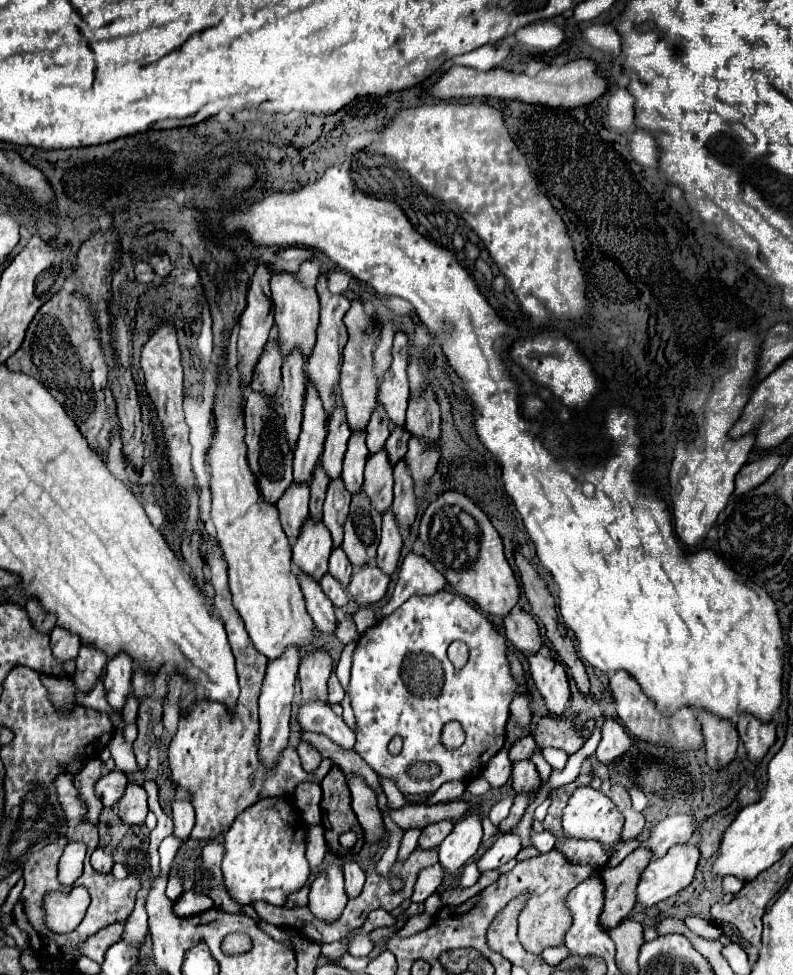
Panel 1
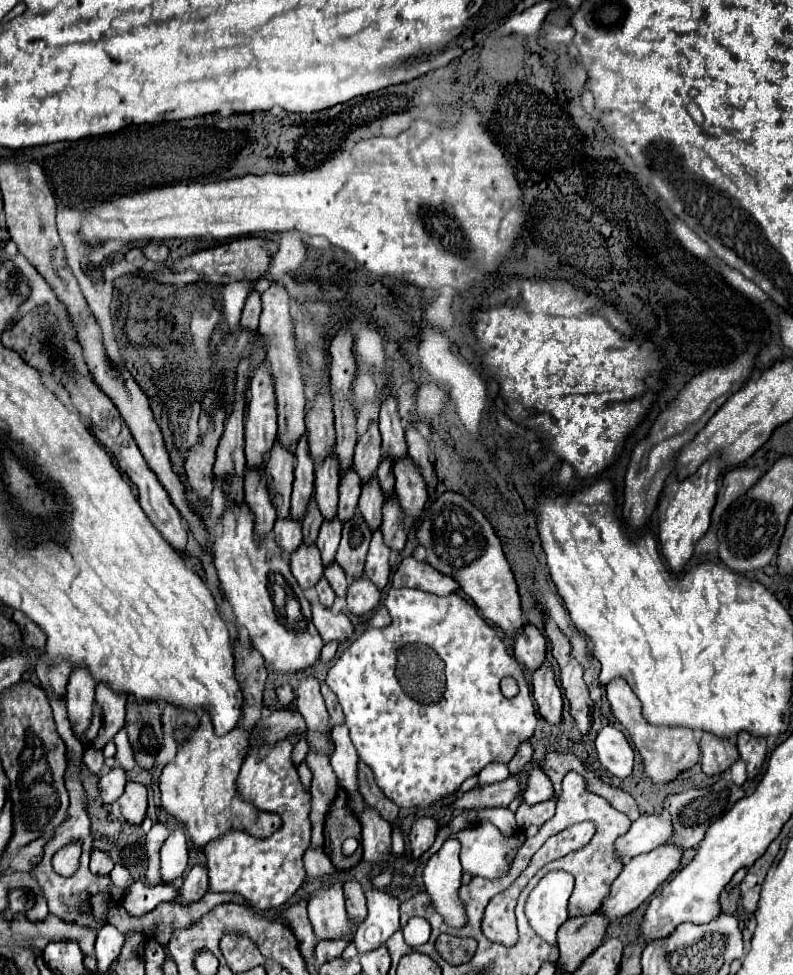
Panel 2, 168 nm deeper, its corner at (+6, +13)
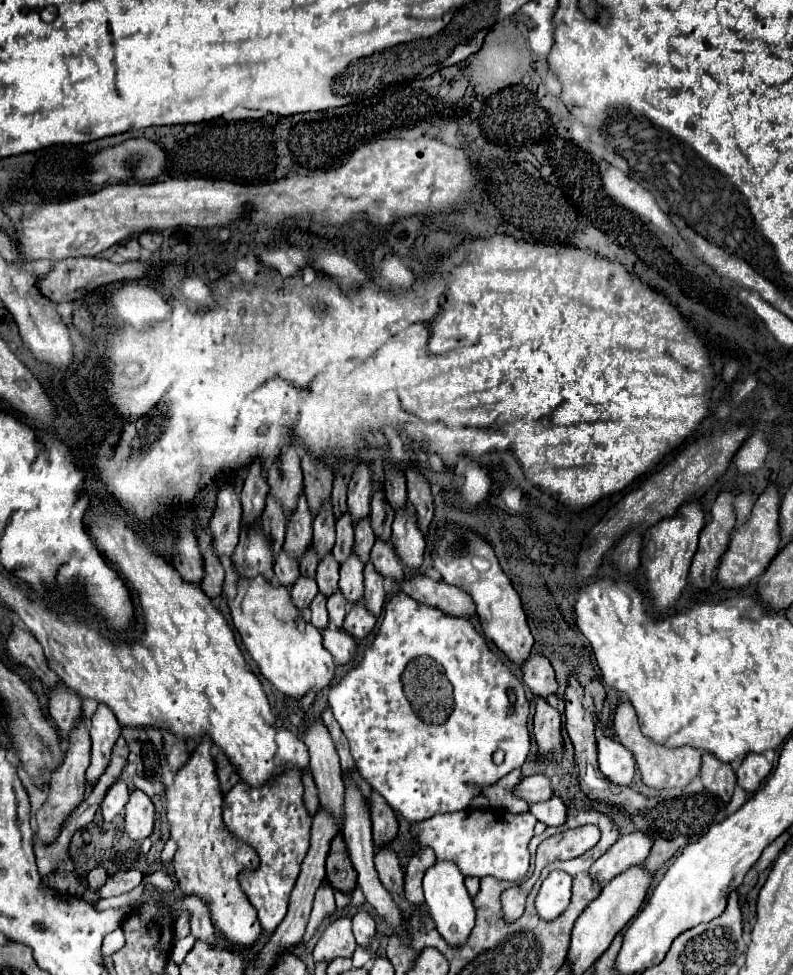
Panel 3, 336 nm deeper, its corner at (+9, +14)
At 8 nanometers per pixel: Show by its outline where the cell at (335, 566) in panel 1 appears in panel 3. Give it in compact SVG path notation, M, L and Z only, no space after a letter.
M336 592L332 598L328 598L328 616L330 616L330 624L334 624L336 628L342 628L344 624L344 618L348 614L348 606L346 606L346 600L340 592Z

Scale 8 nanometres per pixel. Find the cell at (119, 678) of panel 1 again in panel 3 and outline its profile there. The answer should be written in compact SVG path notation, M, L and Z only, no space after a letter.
M104 704L98 706L92 728L90 728L90 740L92 740L92 762L86 770L86 782L94 786L98 778L104 774L104 770L110 764L110 754L120 736L120 724L116 722L116 716L106 710Z

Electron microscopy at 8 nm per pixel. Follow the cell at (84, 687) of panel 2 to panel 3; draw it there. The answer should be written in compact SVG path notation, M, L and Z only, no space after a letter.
M82 720L76 726L76 730L72 732L64 764L60 768L56 768L56 772L52 774L52 786L48 790L48 800L36 812L38 840L40 842L52 844L56 840L56 836L60 834L62 824L70 818L70 814L76 810L76 806L80 806L80 802L84 800L84 794L86 794L86 778L84 778L84 774L86 774L88 764L90 764L90 734L88 734L88 728L86 728L86 720Z

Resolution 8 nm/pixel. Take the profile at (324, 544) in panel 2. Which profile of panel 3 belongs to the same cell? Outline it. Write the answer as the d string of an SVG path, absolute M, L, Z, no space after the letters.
M328 554L320 564L316 572L316 584L318 590L328 598L338 590L338 564L332 554Z

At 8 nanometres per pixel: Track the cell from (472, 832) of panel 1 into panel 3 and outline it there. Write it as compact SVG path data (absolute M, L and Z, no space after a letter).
M436 862L424 876L424 896L426 896L426 908L436 924L436 930L446 940L446 944L450 944L452 948L462 946L474 928L474 906L472 898L466 892L464 876L456 868L456 864Z

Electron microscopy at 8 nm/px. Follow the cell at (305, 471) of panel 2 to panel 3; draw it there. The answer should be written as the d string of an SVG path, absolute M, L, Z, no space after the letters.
M304 494L298 500L298 508L294 510L294 514L288 518L286 524L286 542L284 542L284 550L288 554L292 554L294 560L300 560L300 554L304 554L304 550L310 546L312 542L312 514L308 512L306 506L306 498Z

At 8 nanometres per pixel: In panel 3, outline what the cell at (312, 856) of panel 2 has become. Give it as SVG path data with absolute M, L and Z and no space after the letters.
M322 884L316 892L316 898L314 898L314 906L312 906L312 914L310 914L310 922L308 922L308 928L306 928L306 934L302 938L302 944L306 946L312 936L316 934L318 926L322 924L322 920L330 918L334 914L334 888L330 884Z

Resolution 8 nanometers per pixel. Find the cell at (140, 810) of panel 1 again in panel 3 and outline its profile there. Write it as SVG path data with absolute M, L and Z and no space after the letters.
M134 790L130 794L124 820L126 820L124 830L132 840L142 842L144 838L148 838L152 834L156 812L154 812L152 800L142 790Z

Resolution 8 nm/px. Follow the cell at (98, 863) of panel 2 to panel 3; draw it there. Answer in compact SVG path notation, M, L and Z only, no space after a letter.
M98 866L98 868L94 868L94 870L86 876L86 880L88 880L88 888L94 890L94 892L98 892L98 890L106 884L108 876L106 876L106 870L104 870L102 866Z

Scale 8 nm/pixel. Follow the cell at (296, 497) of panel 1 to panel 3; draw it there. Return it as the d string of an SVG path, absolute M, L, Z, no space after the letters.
M284 550L276 558L274 574L278 578L276 582L280 582L280 586L288 586L288 588L292 588L296 584L296 578L300 578L300 570L298 570L296 560L292 560Z

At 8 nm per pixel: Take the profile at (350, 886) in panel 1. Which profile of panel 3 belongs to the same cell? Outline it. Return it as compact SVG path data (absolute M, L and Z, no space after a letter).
M358 910L354 914L354 918L352 918L352 924L354 924L354 936L356 936L358 946L368 948L372 938L376 936L376 922L374 922L374 918L368 912Z

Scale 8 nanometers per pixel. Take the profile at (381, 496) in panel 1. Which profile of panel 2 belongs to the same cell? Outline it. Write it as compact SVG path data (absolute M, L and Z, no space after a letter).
M375 479L367 483L367 487L361 487L361 497L359 497L359 511L363 513L365 521L371 525L371 529L377 529L381 525L381 507L383 507L385 495L383 489Z

